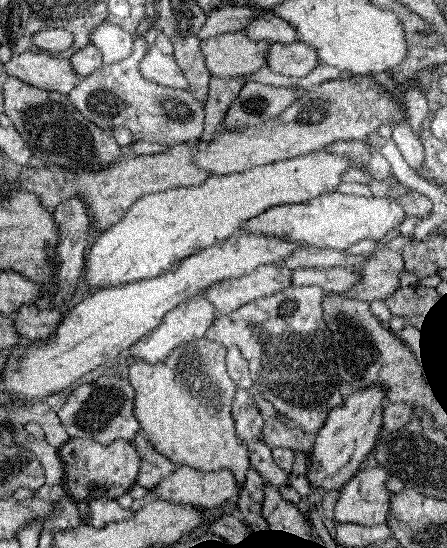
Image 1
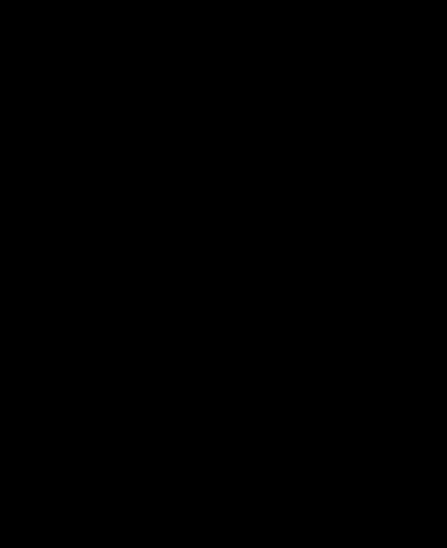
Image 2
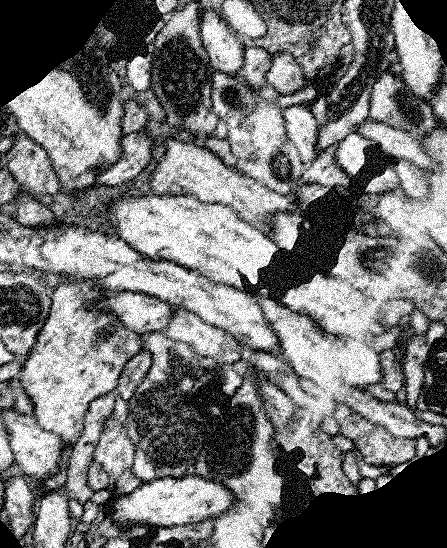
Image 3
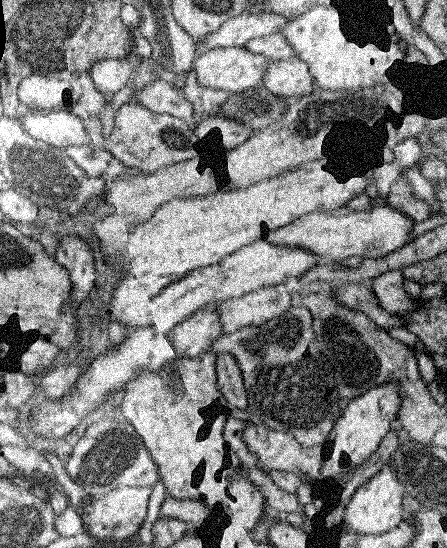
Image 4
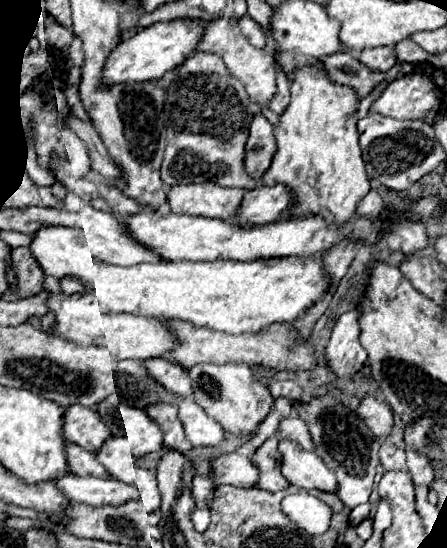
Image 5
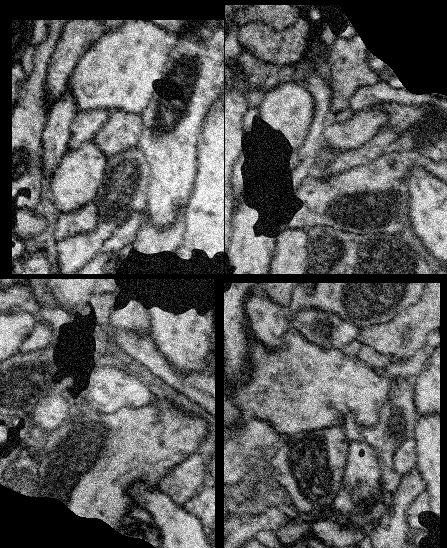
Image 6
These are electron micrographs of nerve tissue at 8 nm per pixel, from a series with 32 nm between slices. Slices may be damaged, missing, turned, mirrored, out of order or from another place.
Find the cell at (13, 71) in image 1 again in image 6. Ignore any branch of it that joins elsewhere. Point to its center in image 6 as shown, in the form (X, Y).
(2, 338)

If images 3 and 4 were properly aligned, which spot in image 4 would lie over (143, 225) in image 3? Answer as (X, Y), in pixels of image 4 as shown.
(134, 304)

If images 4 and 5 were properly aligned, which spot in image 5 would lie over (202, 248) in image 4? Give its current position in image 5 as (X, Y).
(231, 277)

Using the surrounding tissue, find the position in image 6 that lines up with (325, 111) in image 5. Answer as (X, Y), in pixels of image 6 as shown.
(357, 398)

